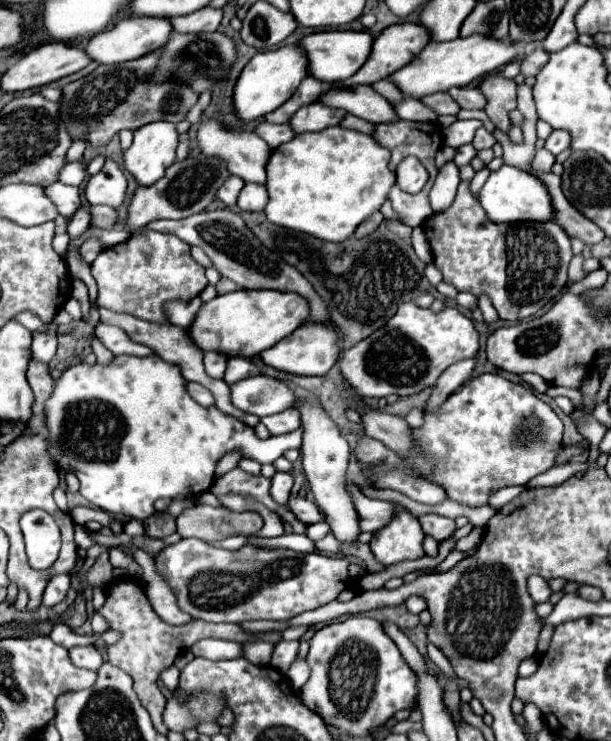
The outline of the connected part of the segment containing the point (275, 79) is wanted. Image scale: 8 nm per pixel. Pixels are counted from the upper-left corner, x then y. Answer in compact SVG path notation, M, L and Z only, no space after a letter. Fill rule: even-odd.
M284 45L274 51L258 51L248 61L248 65L242 69L242 73L234 85L232 101L234 101L236 117L244 123L262 119L266 113L278 109L282 103L286 103L306 75L308 75L306 55L302 49L298 49L298 45Z

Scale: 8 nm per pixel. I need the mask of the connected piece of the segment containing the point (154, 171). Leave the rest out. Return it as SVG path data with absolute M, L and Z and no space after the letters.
M154 121L134 131L132 145L124 151L124 167L140 185L152 185L176 161L178 131L170 121Z

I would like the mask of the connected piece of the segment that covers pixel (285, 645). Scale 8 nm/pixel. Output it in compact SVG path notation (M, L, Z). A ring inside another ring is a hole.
M280 641L272 651L272 667L282 669L282 673L288 671L292 661L296 659L298 641Z

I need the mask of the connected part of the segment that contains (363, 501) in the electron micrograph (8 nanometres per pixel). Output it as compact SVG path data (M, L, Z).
M348 485L350 495L354 497L354 507L360 521L360 531L378 531L382 529L392 517L392 503L368 499L356 485Z

